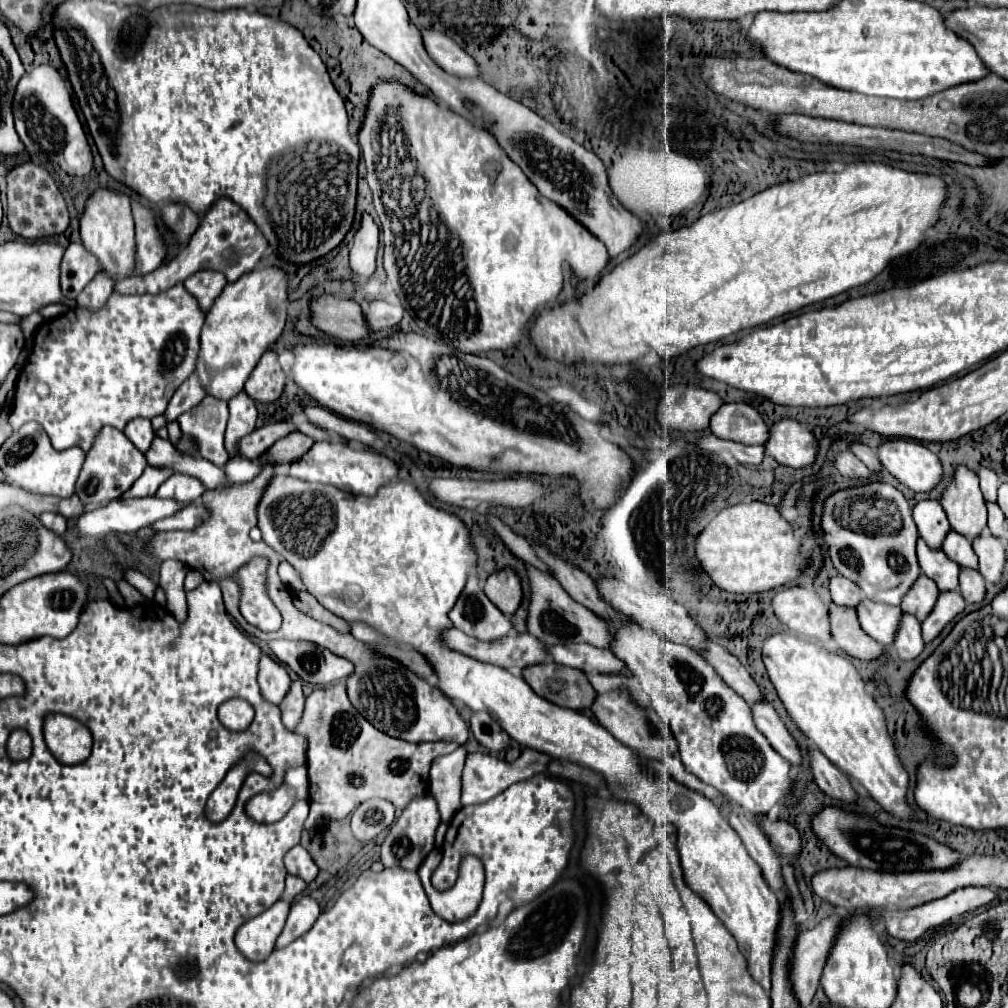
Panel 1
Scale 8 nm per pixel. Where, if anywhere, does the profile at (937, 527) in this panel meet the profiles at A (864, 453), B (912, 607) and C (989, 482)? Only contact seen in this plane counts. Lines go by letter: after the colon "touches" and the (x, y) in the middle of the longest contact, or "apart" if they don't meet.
A: apart
B: apart
C: apart

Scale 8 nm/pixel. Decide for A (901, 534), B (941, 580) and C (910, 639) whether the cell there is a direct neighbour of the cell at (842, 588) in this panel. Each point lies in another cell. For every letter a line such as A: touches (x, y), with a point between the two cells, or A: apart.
A: touches (851, 581)
B: apart
C: apart

